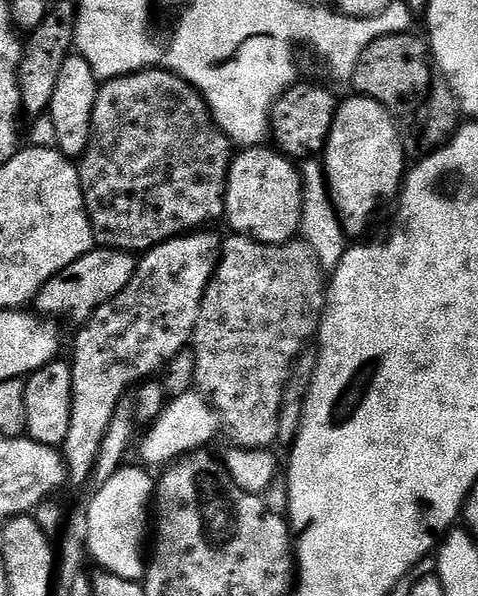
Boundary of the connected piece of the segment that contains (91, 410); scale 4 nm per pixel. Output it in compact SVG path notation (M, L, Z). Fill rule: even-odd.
M198 229L190 234L181 235L177 239L168 239L152 247L150 251L140 256L135 277L107 305L96 311L88 323L77 335L73 343L73 396L71 397L71 429L67 429L67 437L63 444L63 458L65 460L65 474L68 486L81 487L90 482L100 446L107 436L108 427L115 416L116 407L142 381L162 370L176 355L190 346L193 330L199 321L199 309L205 296L207 285L213 279L217 263L221 260L222 236L212 235L209 229Z

